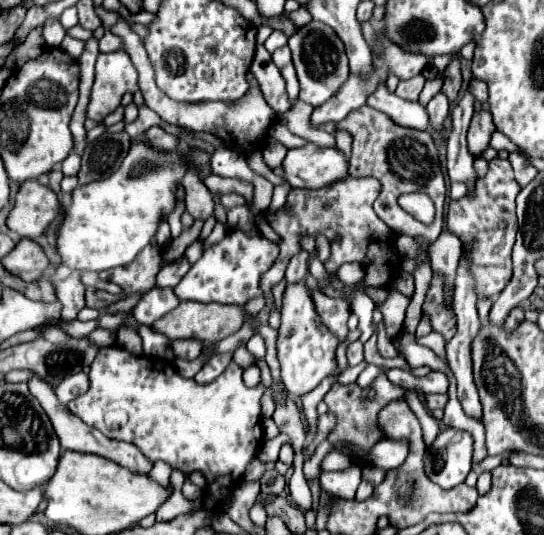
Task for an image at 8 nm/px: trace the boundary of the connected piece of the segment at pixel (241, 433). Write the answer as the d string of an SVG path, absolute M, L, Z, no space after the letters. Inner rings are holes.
M122 346L102 348L94 362L90 364L90 388L86 394L68 402L68 410L78 416L84 424L100 430L104 436L114 440L132 442L150 462L166 462L170 468L180 472L202 472L206 478L206 498L214 502L218 512L226 512L232 502L234 488L242 482L246 466L256 456L262 442L262 416L260 416L260 396L264 386L248 388L242 382L242 368L234 362L210 384L196 384L192 378L180 378L172 364L162 358L132 356ZM184 420L194 420L194 434L184 424Z

